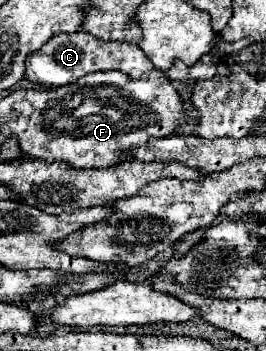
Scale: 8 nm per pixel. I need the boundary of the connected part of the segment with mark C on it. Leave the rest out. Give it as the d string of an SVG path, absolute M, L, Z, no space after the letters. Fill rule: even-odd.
M84 30L76 34L56 34L54 38L50 38L46 46L42 46L42 50L36 50L34 54L26 56L26 78L36 84L46 84L46 86L64 86L64 84L76 82L88 72L98 72L98 70L100 72L120 70L136 80L148 74L152 68L154 64L136 44L104 42Z

